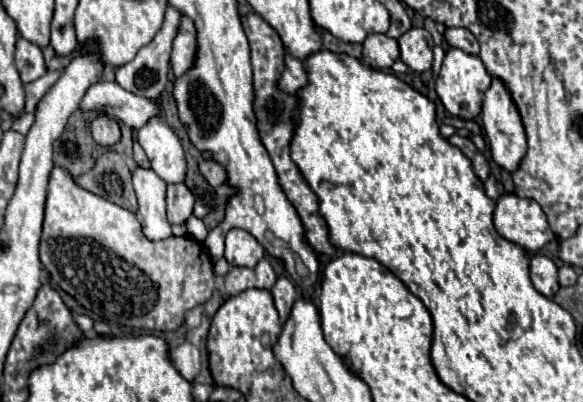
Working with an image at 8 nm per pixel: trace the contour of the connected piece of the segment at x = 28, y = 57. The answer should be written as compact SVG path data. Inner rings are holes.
M22 36L16 42L16 68L20 72L22 84L28 84L46 74L46 62L40 54L40 46L24 40Z

